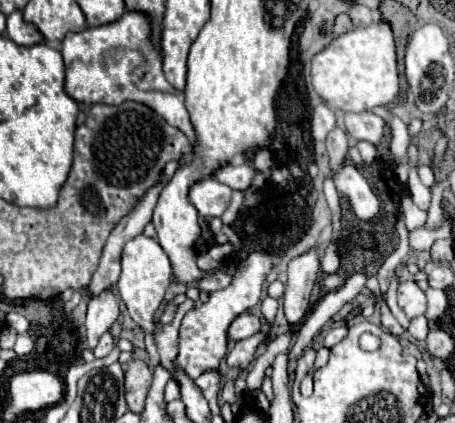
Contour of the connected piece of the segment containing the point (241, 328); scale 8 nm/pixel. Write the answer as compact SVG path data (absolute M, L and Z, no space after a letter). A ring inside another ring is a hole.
M243 312L227 328L227 338L233 342L239 342L239 340L245 340L257 332L259 332L259 318L249 312Z

